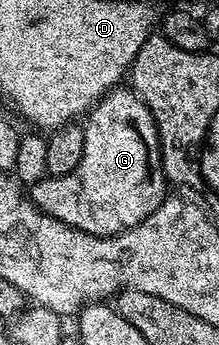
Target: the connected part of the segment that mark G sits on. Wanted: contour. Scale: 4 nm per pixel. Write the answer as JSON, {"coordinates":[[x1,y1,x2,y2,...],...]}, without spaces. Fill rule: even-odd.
{"coordinates":[[127,86,106,92,87,113,82,130,81,162,69,174,47,176,30,185,29,198,45,214,77,230,94,236,116,236,163,205,169,184,163,175,159,131,145,102]]}

